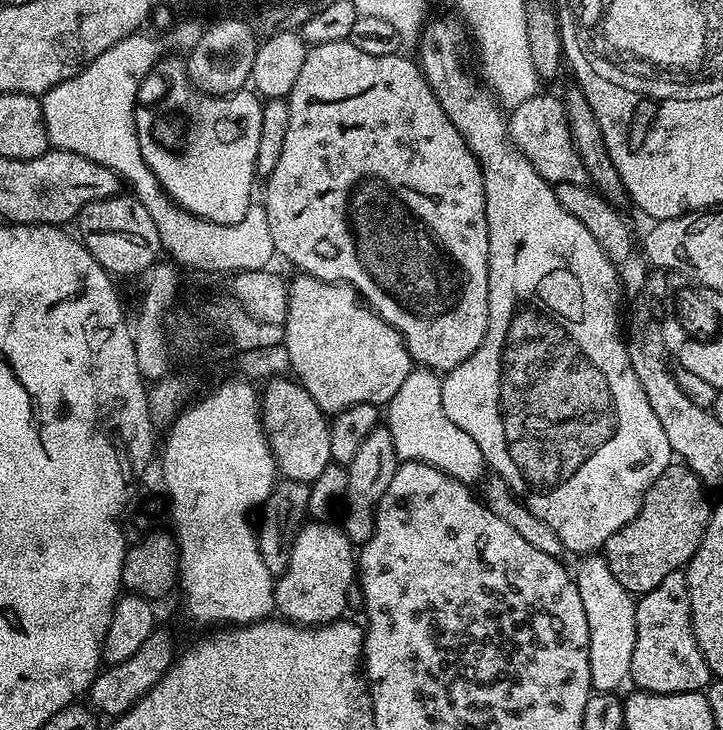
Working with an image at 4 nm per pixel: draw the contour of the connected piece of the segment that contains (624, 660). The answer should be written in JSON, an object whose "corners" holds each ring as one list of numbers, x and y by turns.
{"corners":[[599,555,592,556,574,576,582,610,586,610,586,626,590,634,590,678,593,693,615,693,630,680,630,658,634,658,636,641,636,600,610,574,608,564]]}

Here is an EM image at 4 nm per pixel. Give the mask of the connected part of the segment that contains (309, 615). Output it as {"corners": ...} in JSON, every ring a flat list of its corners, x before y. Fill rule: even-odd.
{"corners":[[332,522,305,523,296,533,296,541,290,550,290,566,286,566,286,570,275,581,275,611,287,623,306,628,315,628,318,624,333,624,335,620,341,619,347,613,344,611,348,608,348,591,352,588,352,575,356,572,352,552,354,552,354,545,348,541,348,535,343,527]]}

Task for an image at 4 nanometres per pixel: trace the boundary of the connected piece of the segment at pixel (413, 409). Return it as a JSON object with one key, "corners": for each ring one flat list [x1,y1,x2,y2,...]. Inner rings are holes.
{"corners":[[419,366,413,367,408,373,406,382,398,386,398,394,388,401,386,405,386,426,390,430,390,438,394,440,394,450,401,461,416,461,422,464,428,464,430,467,437,468,444,472,451,479,467,486,474,485,485,475,486,465,482,450,478,450,478,442,466,434,466,430,458,430,450,418,446,418,446,410,442,410,442,390,440,389,441,377,437,373]]}

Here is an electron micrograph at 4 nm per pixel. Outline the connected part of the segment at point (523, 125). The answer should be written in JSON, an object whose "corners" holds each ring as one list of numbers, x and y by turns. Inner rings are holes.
{"corners":[[537,94,526,98,522,106,511,109,507,117,508,139,549,184,555,186,562,182,574,182,587,185,588,171,586,166,582,166,582,158,578,158,578,150,574,150,574,138,570,138,563,99,559,95,544,95]]}

